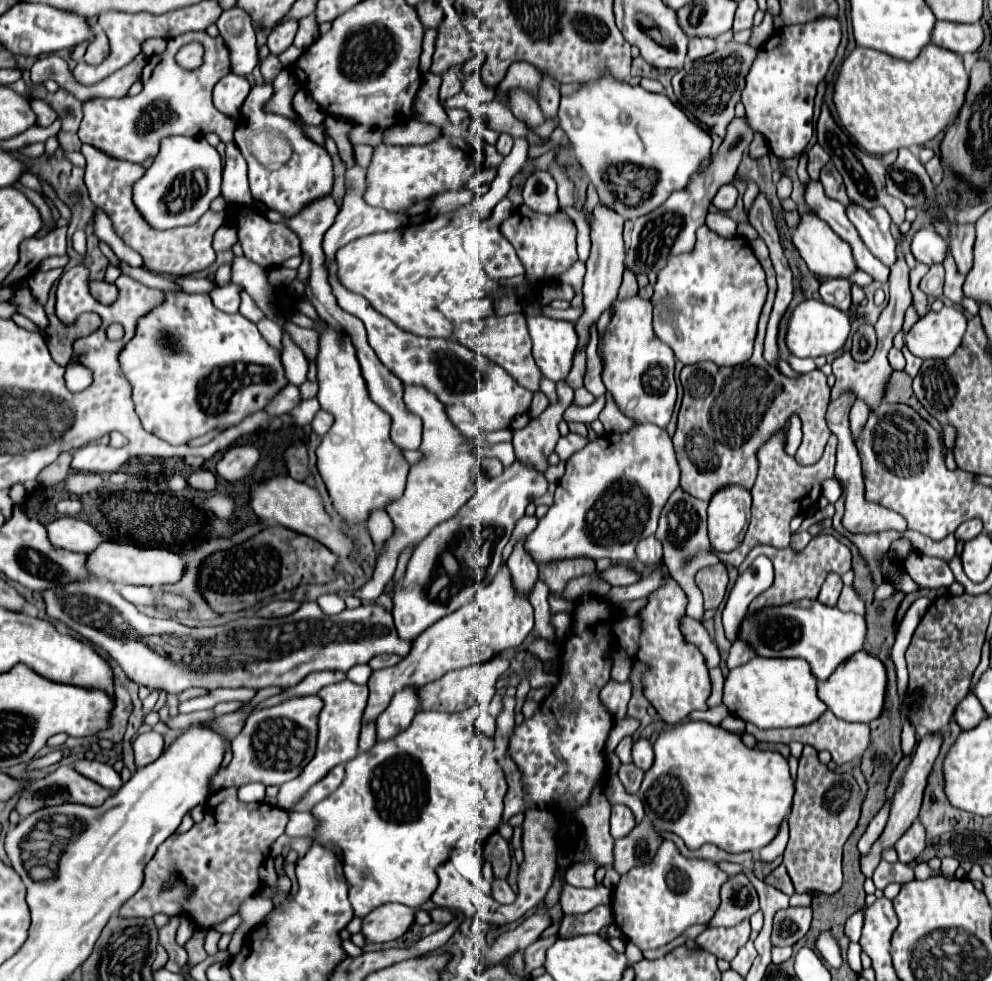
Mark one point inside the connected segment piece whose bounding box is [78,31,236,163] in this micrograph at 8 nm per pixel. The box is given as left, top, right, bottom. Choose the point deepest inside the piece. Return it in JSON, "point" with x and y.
{"point":[174,101]}

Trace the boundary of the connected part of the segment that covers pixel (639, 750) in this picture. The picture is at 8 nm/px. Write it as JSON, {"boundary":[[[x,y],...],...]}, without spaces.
{"boundary":[[[644,737],[636,739],[632,745],[632,763],[642,771],[648,771],[652,767],[652,761],[654,761],[654,751],[650,741]]]}

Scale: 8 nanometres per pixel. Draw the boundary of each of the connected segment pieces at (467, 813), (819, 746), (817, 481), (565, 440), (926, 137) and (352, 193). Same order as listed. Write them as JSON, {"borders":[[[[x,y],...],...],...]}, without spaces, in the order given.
{"borders":[[[[470,707],[464,713],[452,713],[452,715],[438,713],[438,711],[418,711],[414,715],[412,725],[406,731],[400,731],[392,739],[378,741],[370,751],[358,751],[358,755],[346,763],[346,775],[344,775],[340,787],[334,793],[330,793],[326,799],[316,803],[314,809],[310,811],[314,815],[314,819],[318,821],[318,829],[314,831],[314,839],[322,845],[334,845],[338,849],[336,853],[342,855],[344,875],[346,875],[346,881],[348,881],[348,887],[350,887],[350,903],[354,907],[356,917],[362,919],[372,909],[376,909],[384,903],[392,903],[392,901],[418,909],[436,891],[436,887],[438,887],[436,867],[440,867],[442,863],[446,863],[450,859],[452,849],[460,849],[466,843],[472,845],[472,847],[480,847],[502,823],[502,799],[504,799],[508,787],[506,787],[504,773],[502,773],[500,765],[494,759],[494,739],[485,735],[478,735],[474,731],[474,719],[476,719],[478,713],[480,713],[478,707]]],[[[826,711],[818,717],[818,721],[806,725],[806,727],[794,727],[794,729],[772,729],[772,731],[760,731],[756,727],[748,727],[748,733],[756,735],[758,741],[770,741],[770,743],[790,743],[800,741],[802,745],[812,745],[816,751],[826,749],[832,755],[832,761],[836,765],[842,765],[846,761],[852,761],[854,757],[862,757],[864,751],[870,745],[870,727],[866,723],[848,723],[838,717],[834,717],[832,711]]],[[[778,433],[774,435],[768,443],[764,443],[758,451],[758,461],[760,461],[760,471],[758,471],[758,479],[752,487],[752,517],[744,535],[744,543],[738,545],[734,551],[723,553],[716,551],[711,547],[714,555],[720,557],[722,563],[730,563],[734,567],[738,567],[744,557],[748,555],[748,551],[756,545],[772,545],[772,547],[788,547],[790,545],[790,519],[798,513],[804,513],[808,507],[812,507],[818,497],[822,495],[822,481],[834,477],[834,463],[836,463],[836,435],[832,435],[828,439],[826,451],[822,455],[822,459],[810,467],[802,467],[796,463],[794,457],[788,457],[784,453],[784,443],[786,443],[786,435]]],[[[568,433],[568,435],[560,437],[560,443],[556,445],[556,453],[560,455],[562,461],[566,461],[566,459],[570,459],[572,453],[586,447],[586,443],[588,443],[588,437],[582,437],[578,433]]],[[[934,43],[922,49],[914,61],[890,57],[876,49],[856,47],[842,63],[834,83],[834,107],[842,127],[858,147],[872,155],[924,145],[944,131],[964,103],[968,73],[962,57]]],[[[362,167],[348,169],[346,171],[346,183],[348,183],[348,193],[344,197],[342,209],[336,215],[336,223],[324,235],[322,247],[324,247],[324,253],[326,253],[326,261],[330,261],[340,247],[344,247],[346,243],[350,243],[350,241],[354,241],[358,237],[364,237],[364,235],[370,235],[370,233],[380,233],[380,231],[392,231],[392,229],[398,229],[398,227],[408,223],[406,215],[390,213],[386,209],[374,209],[362,199],[364,189],[366,189],[366,169],[362,169]]]]}

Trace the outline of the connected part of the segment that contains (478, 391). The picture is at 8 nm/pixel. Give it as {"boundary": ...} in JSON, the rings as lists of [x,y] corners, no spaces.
{"boundary":[[[330,275],[330,287],[334,291],[334,297],[338,305],[358,317],[366,331],[368,331],[368,343],[378,355],[378,359],[404,383],[404,385],[424,385],[428,391],[432,391],[444,405],[452,403],[462,403],[466,405],[476,421],[478,427],[488,433],[488,431],[498,431],[498,429],[508,429],[510,421],[528,411],[530,401],[532,401],[532,391],[522,387],[516,379],[512,379],[510,373],[506,373],[502,367],[490,363],[488,359],[478,357],[474,351],[466,349],[454,339],[430,339],[430,337],[418,337],[412,335],[390,319],[382,317],[366,299],[360,295],[354,295],[346,291],[346,287],[340,285],[340,279]]]}

